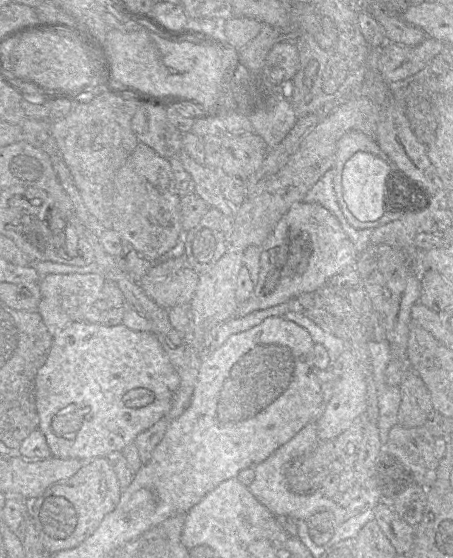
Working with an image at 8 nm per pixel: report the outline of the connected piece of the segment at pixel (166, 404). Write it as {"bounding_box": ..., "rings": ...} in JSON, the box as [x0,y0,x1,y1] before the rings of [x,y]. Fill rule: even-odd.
{"bounding_box":[35,321,180,462],"rings":[[[76,321],[53,336],[47,359],[36,374],[35,402],[39,416],[37,429],[44,434],[54,457],[79,459],[83,462],[99,457],[116,457],[121,455],[125,446],[134,442],[139,433],[167,416],[180,382],[180,376],[152,332],[134,331],[122,323],[106,326],[102,323]],[[70,405],[88,407],[89,412],[76,435],[65,438],[53,431],[52,420]]]}

